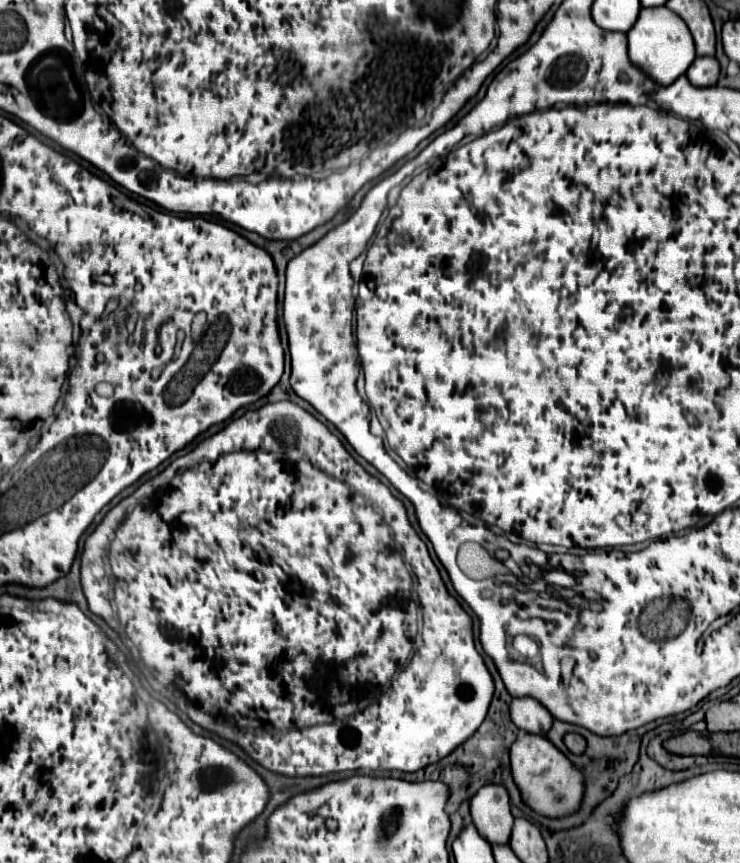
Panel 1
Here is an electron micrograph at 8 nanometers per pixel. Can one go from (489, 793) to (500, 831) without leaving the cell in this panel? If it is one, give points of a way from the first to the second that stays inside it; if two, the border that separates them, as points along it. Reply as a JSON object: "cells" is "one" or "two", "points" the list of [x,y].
{"cells":"one","points":[[485,815]]}

